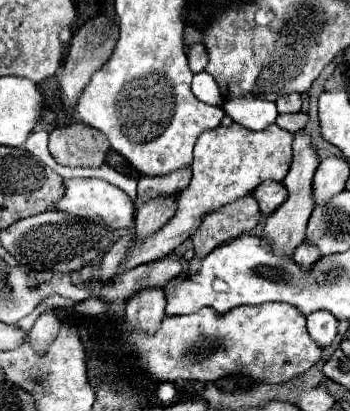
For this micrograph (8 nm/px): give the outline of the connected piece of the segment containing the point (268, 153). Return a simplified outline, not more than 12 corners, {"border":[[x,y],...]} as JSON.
{"border":[[239,123],[203,131],[175,217],[123,269],[173,253],[201,219],[283,181],[293,135]]}

